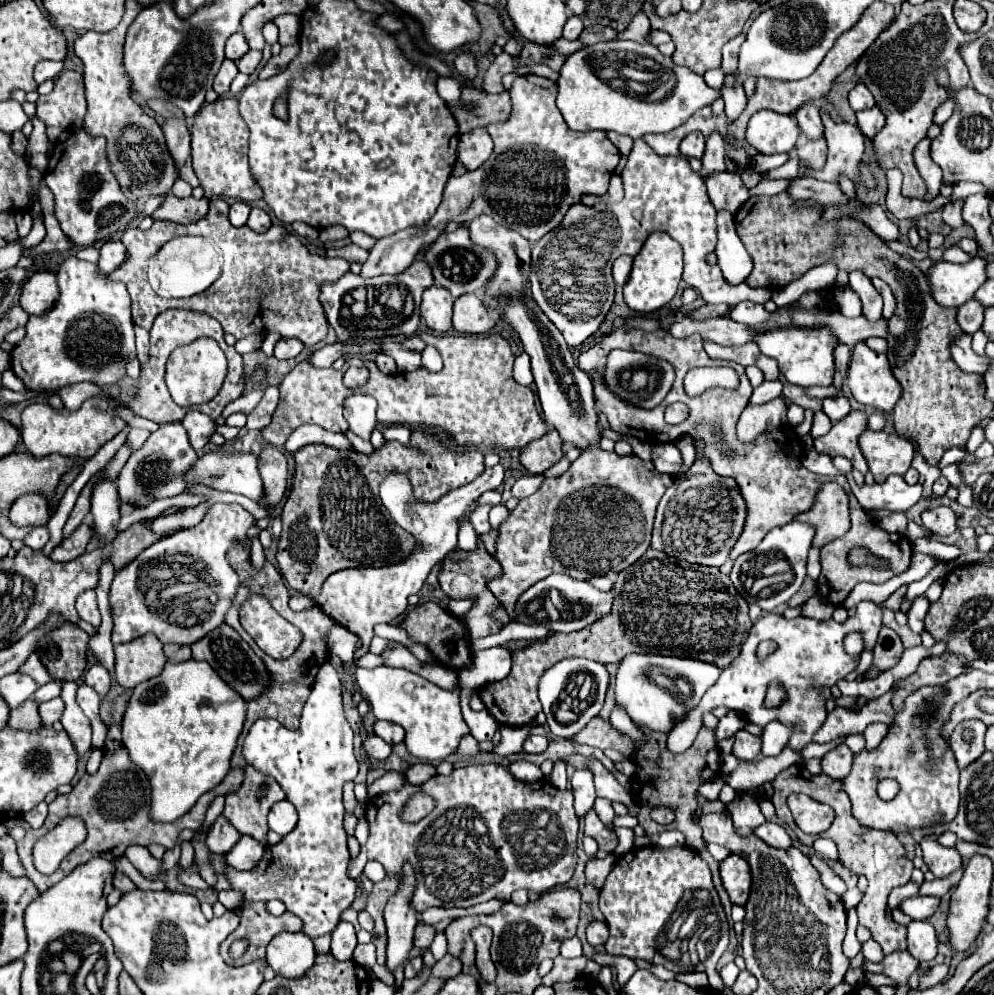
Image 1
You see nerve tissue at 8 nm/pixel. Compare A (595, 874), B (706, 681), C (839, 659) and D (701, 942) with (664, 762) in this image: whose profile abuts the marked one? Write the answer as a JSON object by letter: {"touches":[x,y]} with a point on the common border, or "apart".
{"A":"apart","B":{"touches":[657,732]},"C":{"touches":[686,750]},"D":{"touches":[692,849]}}

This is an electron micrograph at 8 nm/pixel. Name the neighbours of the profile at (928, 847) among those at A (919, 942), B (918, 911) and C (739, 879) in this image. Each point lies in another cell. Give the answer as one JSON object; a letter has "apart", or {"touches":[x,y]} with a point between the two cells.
{"A":"apart","B":"apart","C":"apart"}

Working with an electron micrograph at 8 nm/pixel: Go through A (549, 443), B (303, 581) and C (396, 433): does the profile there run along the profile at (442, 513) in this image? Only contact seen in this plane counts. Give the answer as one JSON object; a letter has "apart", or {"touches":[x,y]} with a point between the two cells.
{"A":"apart","B":{"touches":[397,524]},"C":"apart"}

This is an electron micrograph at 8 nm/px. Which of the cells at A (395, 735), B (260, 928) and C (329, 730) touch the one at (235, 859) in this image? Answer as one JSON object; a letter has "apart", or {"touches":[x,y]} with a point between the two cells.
{"A":"apart","B":"apart","C":{"touches":[252,866]}}

